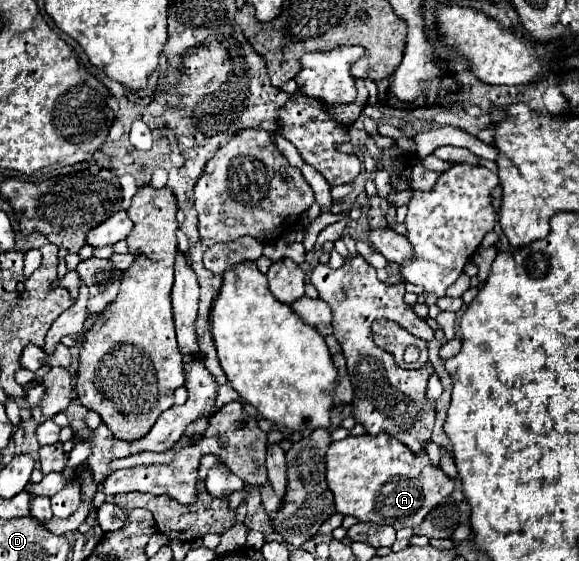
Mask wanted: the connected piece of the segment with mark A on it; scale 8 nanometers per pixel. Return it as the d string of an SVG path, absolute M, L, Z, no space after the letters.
M389 434L347 436L345 440L333 442L325 468L337 512L361 522L391 524L395 530L423 522L429 510L455 488L455 480L439 466L433 466L427 452L423 456L411 454L403 442L395 442Z

